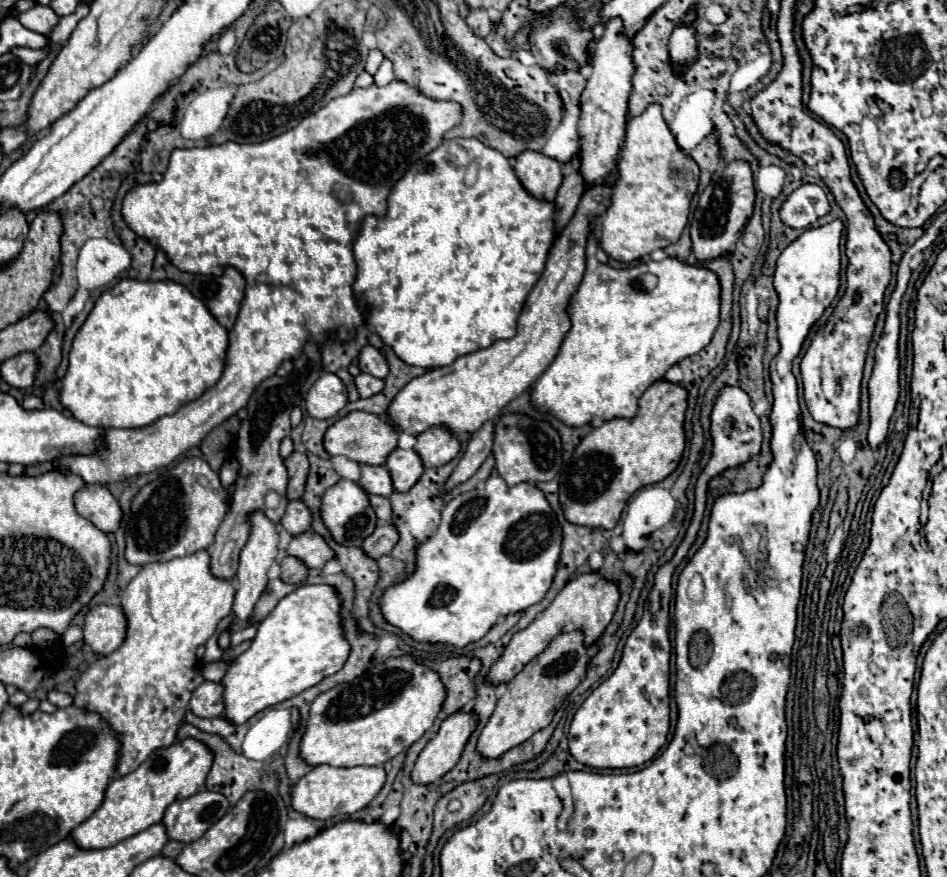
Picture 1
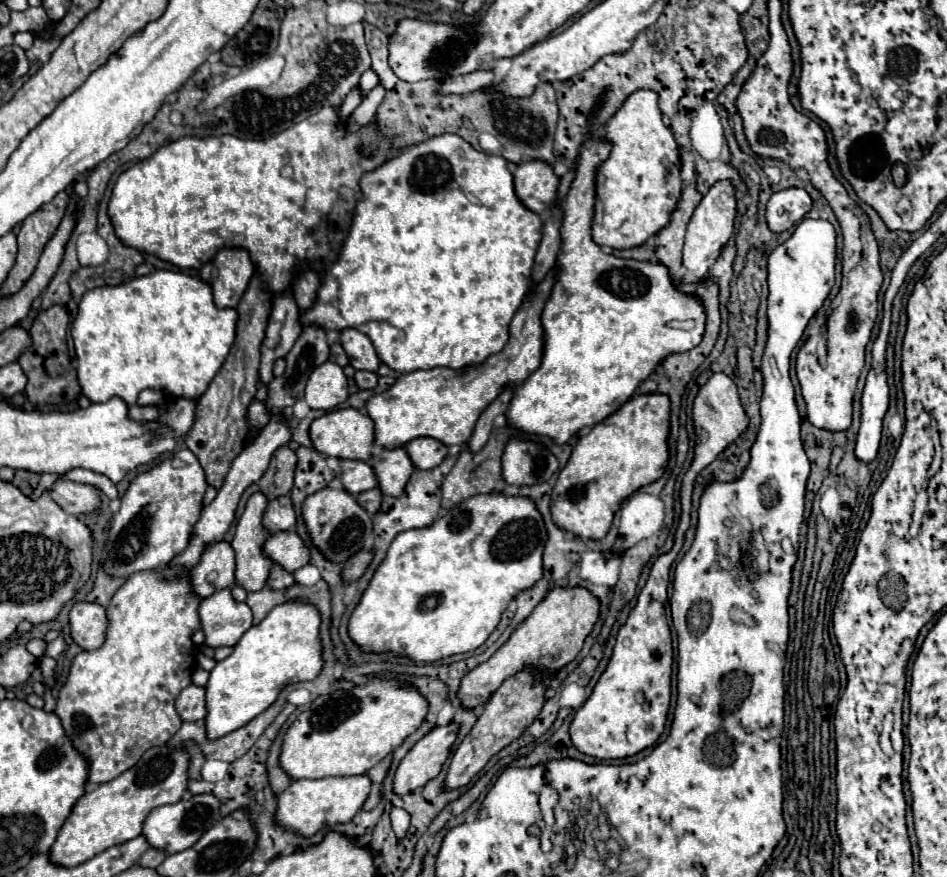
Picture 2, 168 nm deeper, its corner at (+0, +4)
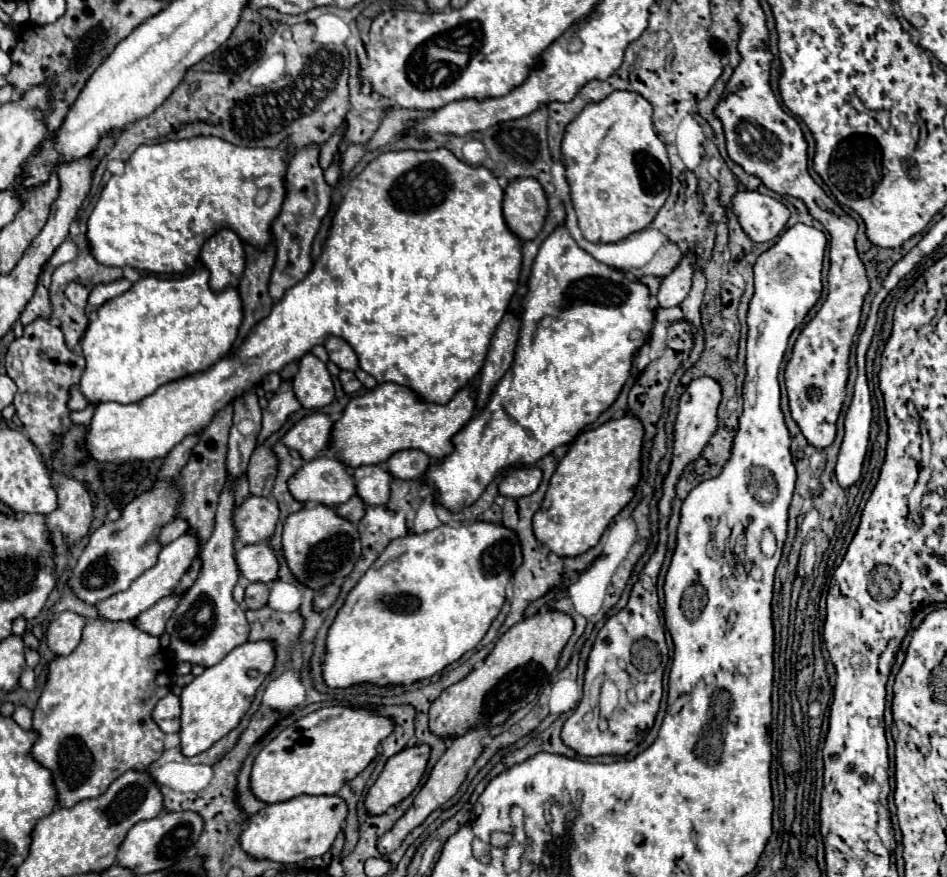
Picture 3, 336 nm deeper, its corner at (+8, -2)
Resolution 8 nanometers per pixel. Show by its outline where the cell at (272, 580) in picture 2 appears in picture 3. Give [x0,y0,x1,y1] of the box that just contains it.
[244,582,270,610]

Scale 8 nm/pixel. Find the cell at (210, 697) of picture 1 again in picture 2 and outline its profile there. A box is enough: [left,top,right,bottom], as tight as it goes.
[176,686,206,722]

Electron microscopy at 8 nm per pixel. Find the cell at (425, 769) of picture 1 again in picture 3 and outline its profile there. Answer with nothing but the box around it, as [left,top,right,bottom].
[364,746,430,816]

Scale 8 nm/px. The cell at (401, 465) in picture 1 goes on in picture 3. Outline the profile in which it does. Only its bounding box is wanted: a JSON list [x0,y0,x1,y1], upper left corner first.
[352,466,390,506]

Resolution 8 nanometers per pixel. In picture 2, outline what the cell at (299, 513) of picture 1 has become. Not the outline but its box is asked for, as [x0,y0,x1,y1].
[264,496,296,532]

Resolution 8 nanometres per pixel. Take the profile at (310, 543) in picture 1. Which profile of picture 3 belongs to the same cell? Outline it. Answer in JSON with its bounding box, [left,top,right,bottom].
[236,542,278,582]

